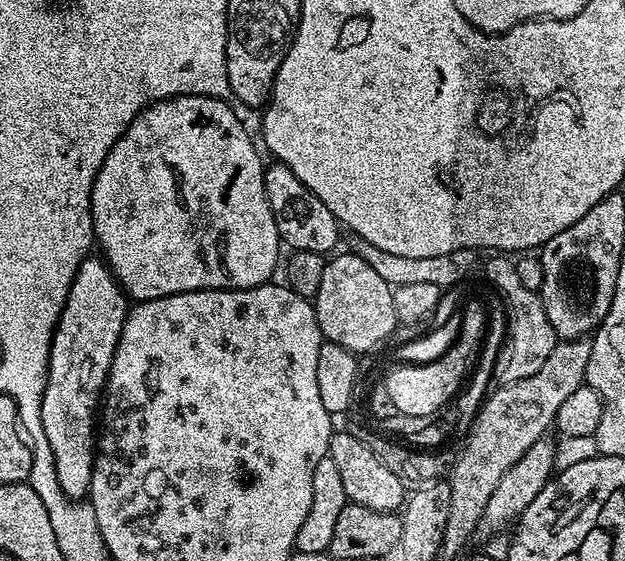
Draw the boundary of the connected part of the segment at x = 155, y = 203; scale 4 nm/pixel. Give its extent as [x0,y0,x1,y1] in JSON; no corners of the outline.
[91,96,281,302]

